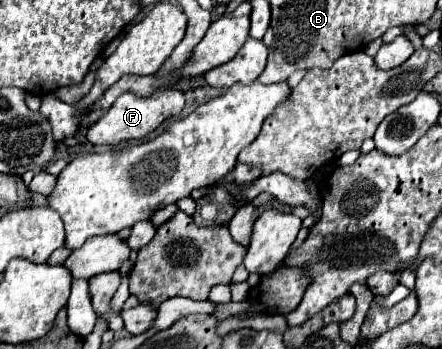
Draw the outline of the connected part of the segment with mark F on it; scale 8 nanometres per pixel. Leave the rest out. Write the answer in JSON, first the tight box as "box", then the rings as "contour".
{"box":[87,89,185,145],"contour":[[[165,89],[163,93],[155,93],[151,97],[137,97],[133,93],[123,93],[115,101],[115,105],[107,111],[107,115],[89,127],[87,139],[93,145],[117,145],[123,141],[143,139],[145,135],[155,131],[165,119],[179,115],[183,111],[183,105],[185,105],[185,97],[177,89]]]}

